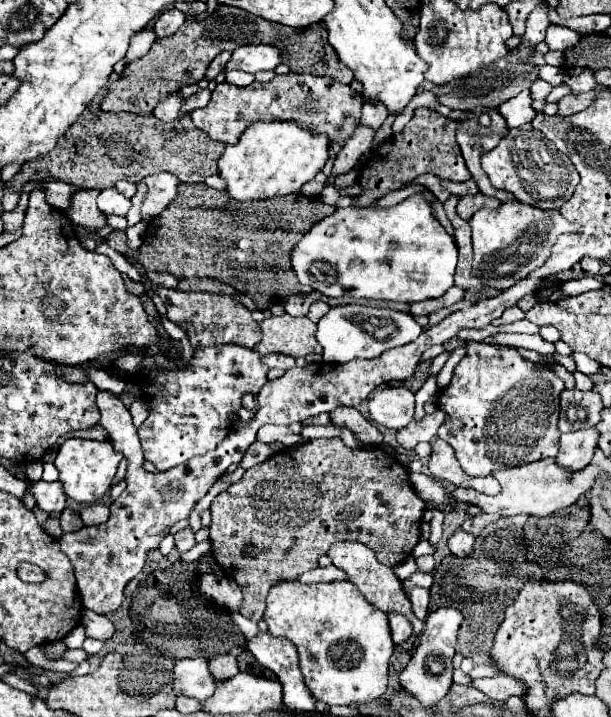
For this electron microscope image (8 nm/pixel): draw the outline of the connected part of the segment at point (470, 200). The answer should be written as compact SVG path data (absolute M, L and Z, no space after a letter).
M484 194L464 196L458 200L458 216L462 220L470 220L474 216L474 212L478 212L482 208L496 208L496 206L500 206L500 202L496 198L484 196Z

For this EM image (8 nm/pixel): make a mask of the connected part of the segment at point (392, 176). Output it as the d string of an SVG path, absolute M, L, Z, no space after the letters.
M418 108L412 116L412 120L404 126L402 132L392 134L386 142L376 146L372 154L368 156L366 164L362 164L362 170L358 172L358 184L364 188L364 192L352 202L352 206L376 206L376 200L392 190L400 190L406 184L414 182L420 174L434 174L442 180L452 182L466 182L472 176L468 174L468 168L464 166L464 158L460 154L458 142L456 142L456 122L462 116L473 116L468 111L453 110L447 118L438 116L436 112L428 108Z

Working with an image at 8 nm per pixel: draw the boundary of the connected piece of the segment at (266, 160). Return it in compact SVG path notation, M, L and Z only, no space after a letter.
M256 122L248 126L236 144L228 144L218 160L220 176L228 182L228 194L236 200L266 200L298 194L328 160L328 136L312 134L296 122Z

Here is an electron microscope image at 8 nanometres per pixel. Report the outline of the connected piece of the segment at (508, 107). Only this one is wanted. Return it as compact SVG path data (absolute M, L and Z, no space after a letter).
M524 90L518 96L514 96L508 102L504 102L502 106L498 106L498 112L508 122L508 128L518 128L522 124L530 123L532 116L534 116L534 110L532 110L530 102L532 102L530 92Z

